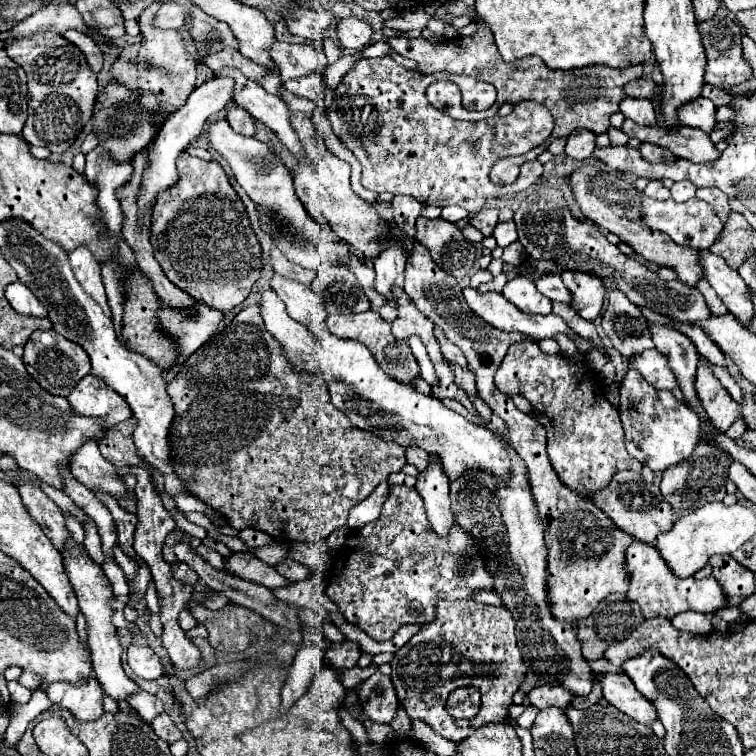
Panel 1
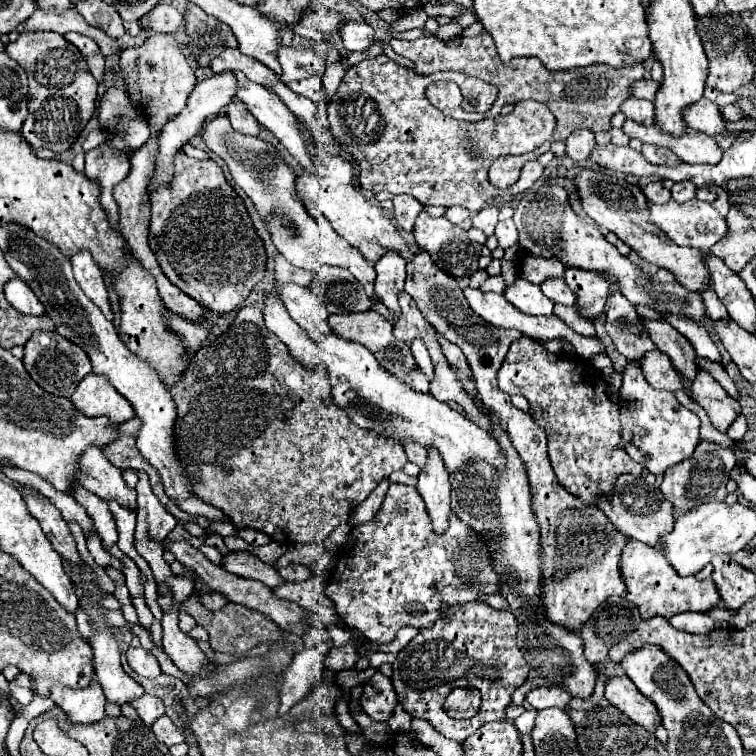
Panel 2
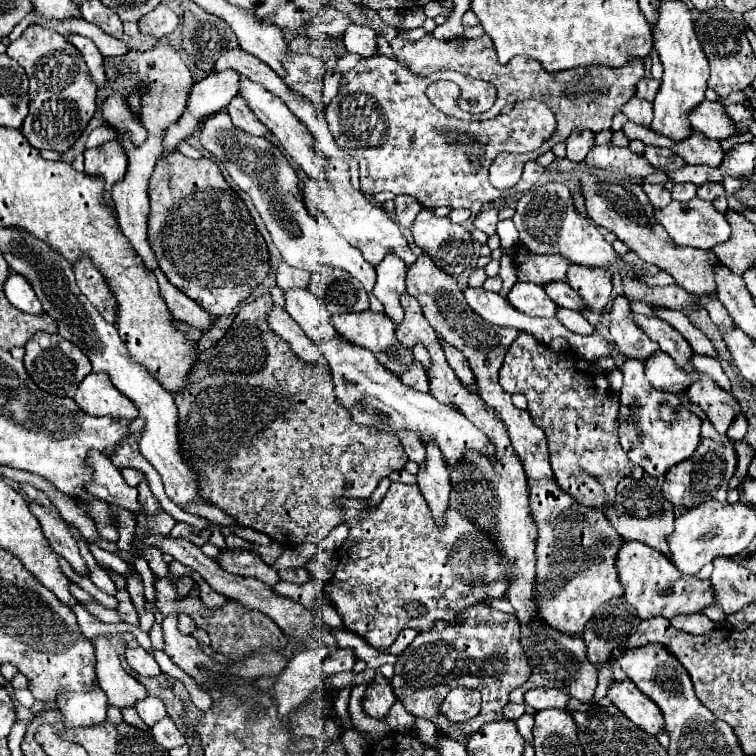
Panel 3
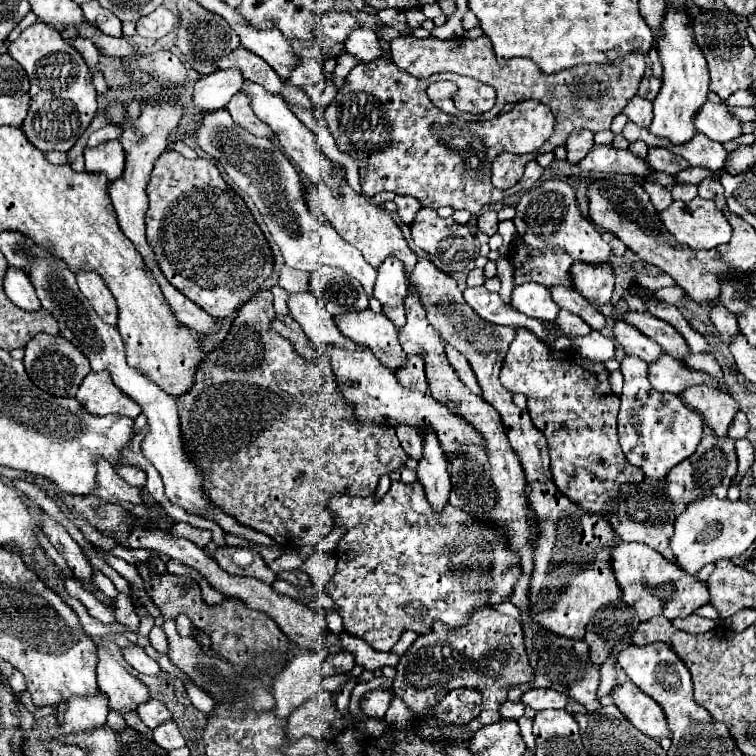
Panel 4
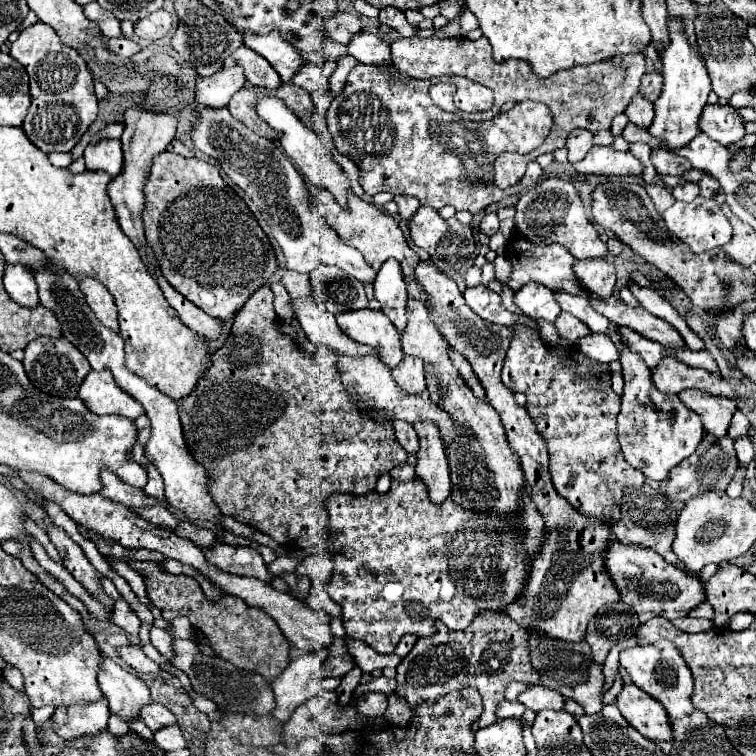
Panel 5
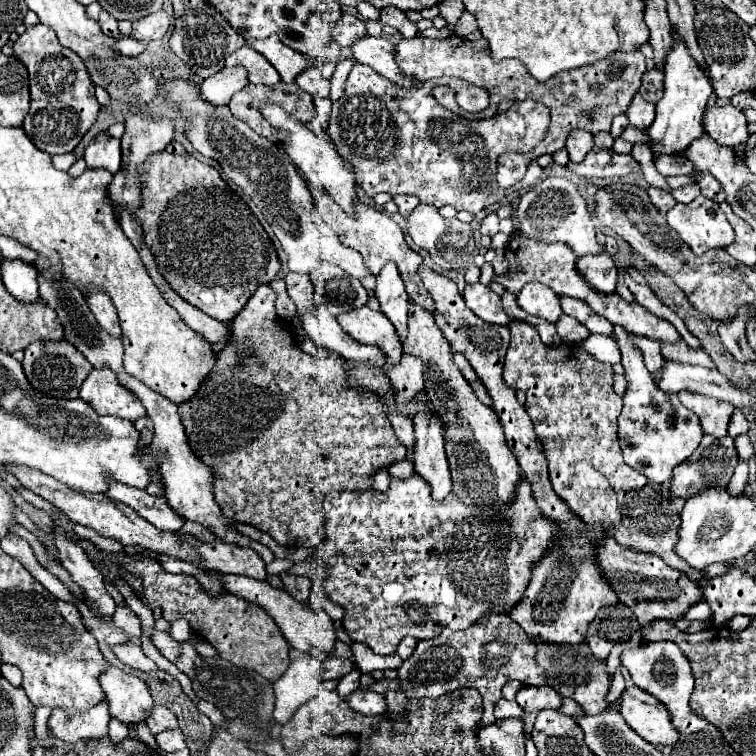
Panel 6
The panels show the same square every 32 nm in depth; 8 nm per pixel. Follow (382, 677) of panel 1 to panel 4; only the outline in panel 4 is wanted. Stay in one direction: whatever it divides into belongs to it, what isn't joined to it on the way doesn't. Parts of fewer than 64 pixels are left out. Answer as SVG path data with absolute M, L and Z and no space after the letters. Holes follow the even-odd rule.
M376 688L376 690L370 690L364 694L362 698L362 712L370 718L384 718L386 710L390 708L394 700L394 694L388 690L388 688Z

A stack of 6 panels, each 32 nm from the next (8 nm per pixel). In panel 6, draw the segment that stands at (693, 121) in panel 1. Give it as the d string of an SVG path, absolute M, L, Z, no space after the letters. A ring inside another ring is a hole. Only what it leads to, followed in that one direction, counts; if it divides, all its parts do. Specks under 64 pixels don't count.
M712 106L704 112L704 132L722 146L736 148L748 140L746 118L734 106Z

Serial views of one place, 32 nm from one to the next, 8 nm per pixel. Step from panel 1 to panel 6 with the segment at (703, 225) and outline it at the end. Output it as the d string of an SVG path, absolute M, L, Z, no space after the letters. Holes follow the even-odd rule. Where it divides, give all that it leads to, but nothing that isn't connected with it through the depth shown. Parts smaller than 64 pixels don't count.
M698 196L690 204L678 202L666 212L666 222L694 254L724 248L734 240L734 230L720 206L704 196Z

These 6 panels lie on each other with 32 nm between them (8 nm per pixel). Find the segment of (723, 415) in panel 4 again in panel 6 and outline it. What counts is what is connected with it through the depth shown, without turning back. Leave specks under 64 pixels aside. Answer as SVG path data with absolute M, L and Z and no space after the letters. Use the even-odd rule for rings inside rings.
M680 392L678 398L688 410L692 410L700 418L704 434L712 434L716 438L726 434L728 422L734 412L734 406L730 402L716 400L698 392Z

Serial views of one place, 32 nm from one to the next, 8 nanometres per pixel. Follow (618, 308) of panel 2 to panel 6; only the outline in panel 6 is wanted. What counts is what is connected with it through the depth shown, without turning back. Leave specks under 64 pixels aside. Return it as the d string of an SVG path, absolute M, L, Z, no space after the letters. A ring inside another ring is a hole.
M628 334L632 344L642 352L644 356L644 364L648 368L648 372L656 378L656 374L660 374L660 368L664 364L664 358L662 358L662 352L660 352L660 342L654 342L654 340L648 340L644 336L636 336L636 334Z

